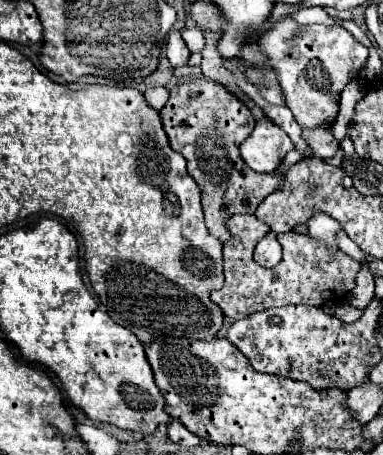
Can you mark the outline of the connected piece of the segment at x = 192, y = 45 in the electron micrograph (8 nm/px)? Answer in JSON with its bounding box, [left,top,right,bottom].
[181,26,205,52]

